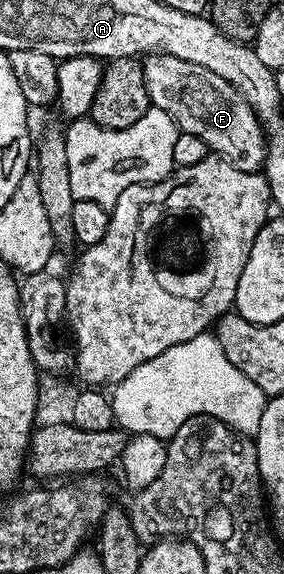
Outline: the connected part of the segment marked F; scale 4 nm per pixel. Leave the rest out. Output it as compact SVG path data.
M163 52L147 55L142 60L142 69L151 105L164 110L164 114L173 118L181 131L196 134L196 138L203 140L211 153L229 160L240 170L257 172L263 167L266 158L266 133L254 114L254 108L240 95L236 86L232 86L232 82L220 78L220 74L212 74L212 70L204 70L204 66L192 66L192 62L184 62L184 58L172 58Z

